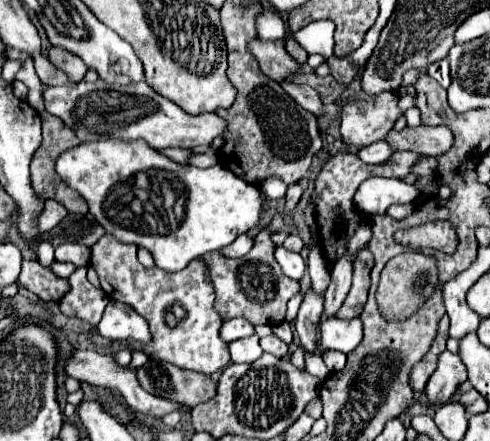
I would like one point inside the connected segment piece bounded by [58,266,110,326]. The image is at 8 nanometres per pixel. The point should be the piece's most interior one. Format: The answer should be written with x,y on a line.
84,301

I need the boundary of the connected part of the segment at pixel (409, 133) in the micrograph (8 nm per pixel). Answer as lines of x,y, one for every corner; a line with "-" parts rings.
416,126
416,128
402,128
402,130
390,130
384,138
394,146
394,150
412,150
426,156
438,156
450,150
454,136
450,128
446,126

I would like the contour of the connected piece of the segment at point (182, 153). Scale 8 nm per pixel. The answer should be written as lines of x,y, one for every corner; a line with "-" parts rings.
166,148
166,150
160,150
160,152
168,158
172,158
178,164
188,164
188,160
192,156
192,150
182,150
182,148

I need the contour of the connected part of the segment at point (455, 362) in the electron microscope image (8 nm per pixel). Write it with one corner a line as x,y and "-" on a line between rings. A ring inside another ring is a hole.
444,350
438,360
436,372
430,376
426,384
426,396
432,404
446,404
456,388
466,380
466,366
462,364
460,356

